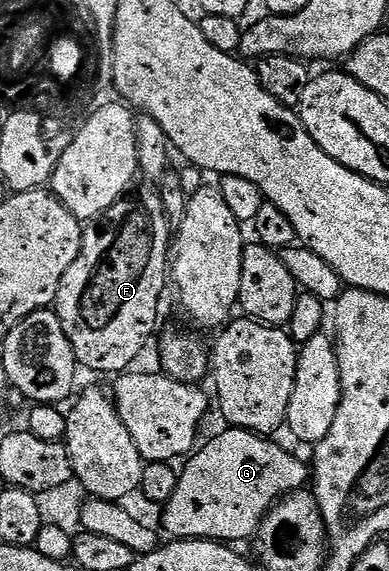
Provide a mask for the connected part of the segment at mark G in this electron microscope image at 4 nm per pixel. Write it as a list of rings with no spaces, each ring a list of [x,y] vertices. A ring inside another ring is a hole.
[[[227,427],[226,432],[214,436],[206,445],[203,443],[185,461],[178,472],[176,490],[172,498],[161,509],[162,528],[171,541],[175,540],[216,540],[235,542],[234,540],[253,541],[262,520],[274,509],[274,505],[293,492],[301,492],[307,487],[312,472],[298,456],[293,456],[286,448],[281,448],[274,438],[249,432],[243,428]]]

